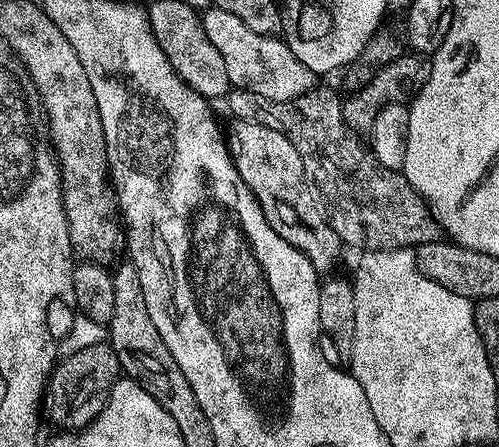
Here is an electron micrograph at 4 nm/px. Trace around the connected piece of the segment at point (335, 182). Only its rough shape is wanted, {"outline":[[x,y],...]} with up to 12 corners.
{"outline":[[315,87],[231,88],[231,118],[292,139],[343,246],[408,249],[438,220]]}

